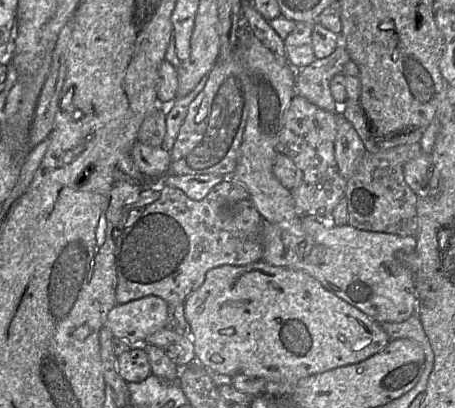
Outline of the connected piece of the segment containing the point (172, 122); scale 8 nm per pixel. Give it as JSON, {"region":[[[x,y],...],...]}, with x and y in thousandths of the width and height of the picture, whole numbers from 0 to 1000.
{"region":[[[453,181],[418,228],[402,238],[389,238],[371,260],[365,262],[365,331],[358,360],[367,370],[376,373],[396,311],[411,282],[415,257],[446,221],[455,203],[457,189],[457,181]]]}

